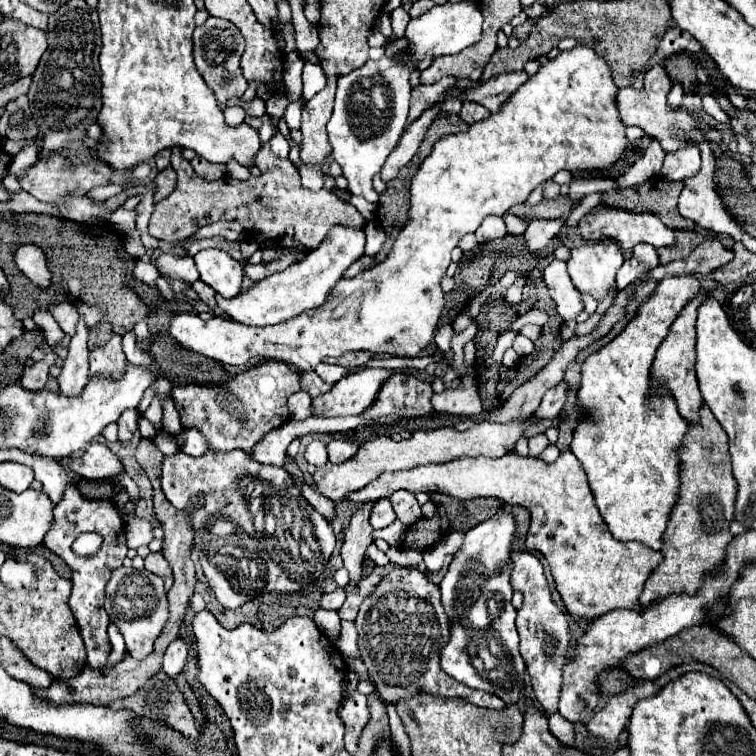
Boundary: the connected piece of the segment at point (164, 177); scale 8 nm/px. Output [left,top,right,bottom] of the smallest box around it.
[155,168,177,202]

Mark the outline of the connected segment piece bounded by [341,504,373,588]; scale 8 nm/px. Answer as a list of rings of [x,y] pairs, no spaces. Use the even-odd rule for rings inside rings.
[[[363,504],[351,518],[349,528],[345,530],[343,546],[341,546],[341,558],[343,564],[349,572],[349,588],[353,588],[361,580],[361,570],[363,570],[363,558],[365,550],[371,544],[371,524],[369,524],[369,512],[373,504]]]

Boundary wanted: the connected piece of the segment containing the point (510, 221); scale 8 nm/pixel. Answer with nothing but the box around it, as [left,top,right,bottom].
[503,212,529,235]

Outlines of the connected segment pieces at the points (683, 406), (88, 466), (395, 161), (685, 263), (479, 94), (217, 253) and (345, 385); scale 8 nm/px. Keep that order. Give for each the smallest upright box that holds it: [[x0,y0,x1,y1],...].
[[651,292,707,424],[63,442,123,480],[381,104,441,182],[649,240,733,282],[455,72,529,114],[193,250,243,298],[313,368,393,416]]

